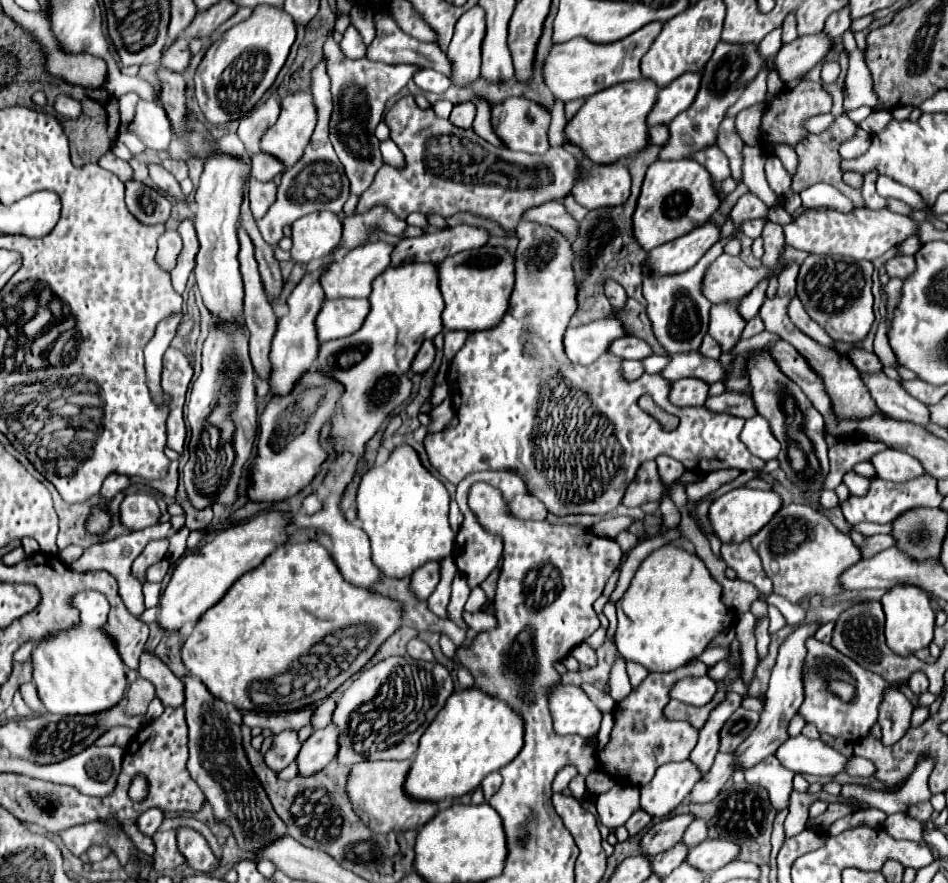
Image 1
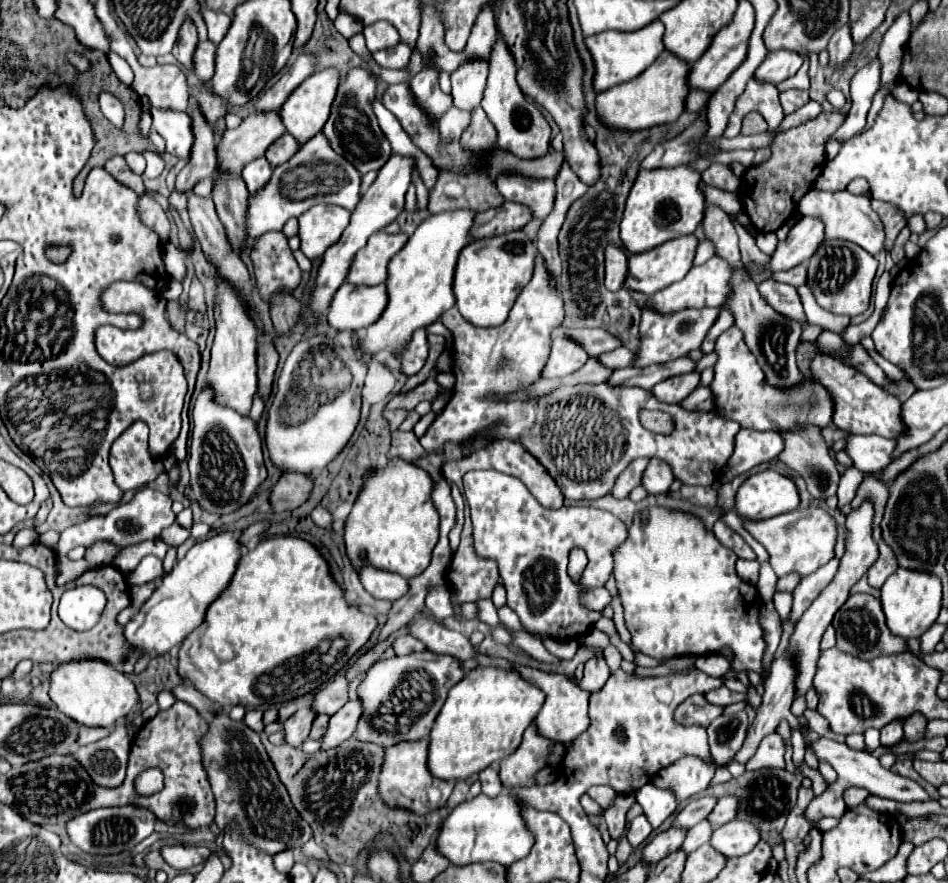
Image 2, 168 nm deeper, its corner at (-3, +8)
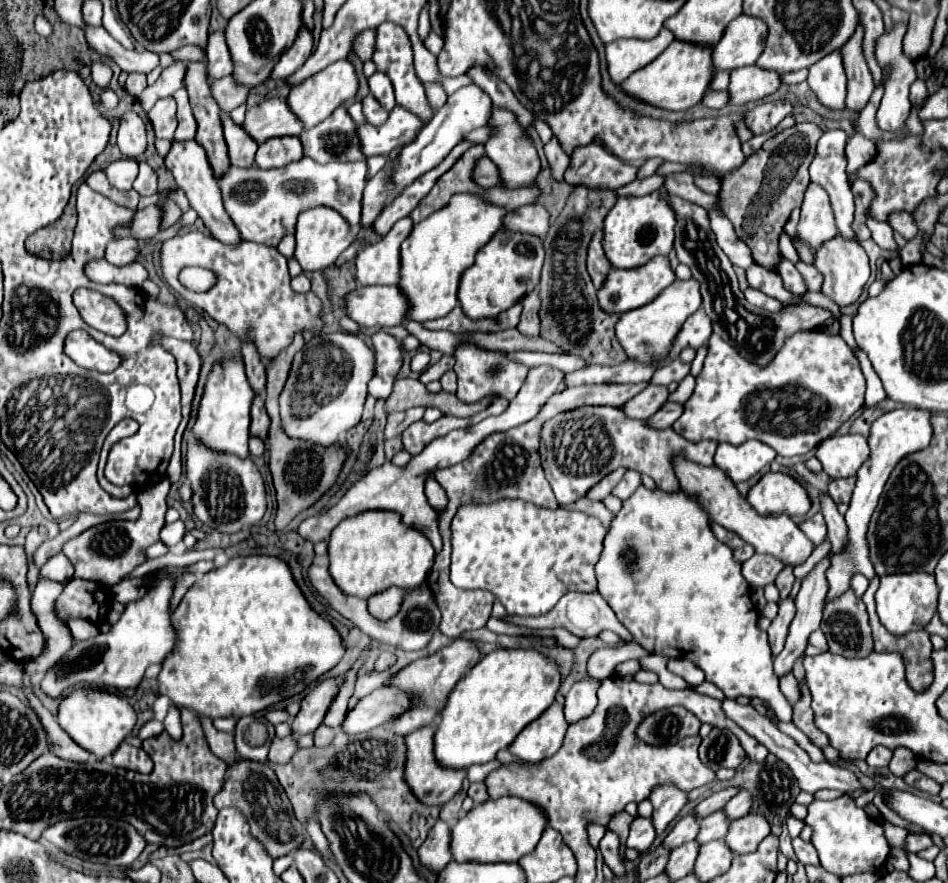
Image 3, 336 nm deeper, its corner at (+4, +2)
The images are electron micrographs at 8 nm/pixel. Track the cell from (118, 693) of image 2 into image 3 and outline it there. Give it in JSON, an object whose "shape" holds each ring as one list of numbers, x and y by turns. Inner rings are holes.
{"shape":[[75,687,67,693,67,697,61,699,57,721,69,733,69,737,73,741,77,741,77,745,81,745,85,751,93,753,97,759,107,759,133,731,137,715,135,715,133,707,127,703,127,699,123,699,115,693,101,691,101,689]]}

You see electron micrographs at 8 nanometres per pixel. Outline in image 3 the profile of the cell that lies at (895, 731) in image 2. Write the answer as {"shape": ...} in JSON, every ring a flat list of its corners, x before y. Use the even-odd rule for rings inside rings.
{"shape":[[875,747,869,755,867,755,867,765,869,767,887,767,889,761,891,761,891,755,893,751,887,749,887,747]]}

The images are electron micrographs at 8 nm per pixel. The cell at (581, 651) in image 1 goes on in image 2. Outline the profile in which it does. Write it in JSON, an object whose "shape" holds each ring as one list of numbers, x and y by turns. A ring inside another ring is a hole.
{"shape":[[592,657,586,661,584,677,580,679,580,687,594,693,606,683,608,677,610,677,610,669,608,669,604,657]]}

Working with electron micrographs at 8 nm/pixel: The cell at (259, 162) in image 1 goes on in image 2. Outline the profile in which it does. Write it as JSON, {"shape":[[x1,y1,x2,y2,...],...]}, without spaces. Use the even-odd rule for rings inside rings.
{"shape":[[284,133,280,139,276,139,276,141,268,147,266,159,268,159,268,163,270,163,272,167,278,167,278,165,282,165,284,161,288,161,296,151,298,151,298,143,294,141,292,135]]}

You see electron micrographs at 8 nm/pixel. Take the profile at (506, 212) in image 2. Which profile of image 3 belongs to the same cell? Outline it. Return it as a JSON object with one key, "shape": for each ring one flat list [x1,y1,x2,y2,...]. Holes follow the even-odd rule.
{"shape":[[535,203,535,205,523,205,505,217,505,227,511,231,531,233,537,237,543,237,549,231,549,211]]}

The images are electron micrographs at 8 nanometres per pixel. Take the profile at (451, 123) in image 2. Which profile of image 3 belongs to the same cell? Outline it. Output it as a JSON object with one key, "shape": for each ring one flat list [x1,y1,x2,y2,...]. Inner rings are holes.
{"shape":[[481,127,481,129,475,129,471,131,465,139,467,141,475,141,475,143,487,143,487,139,493,135,493,129,491,127]]}

